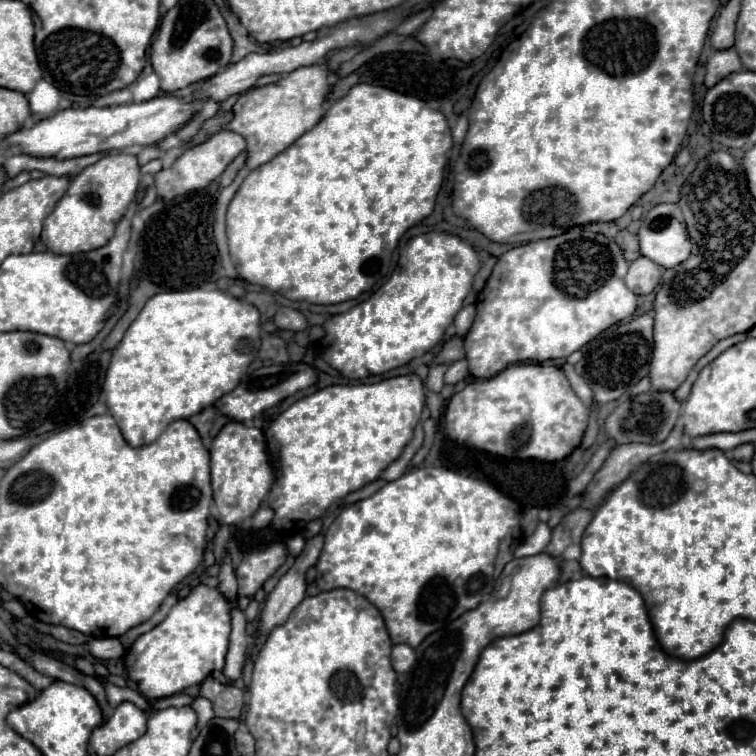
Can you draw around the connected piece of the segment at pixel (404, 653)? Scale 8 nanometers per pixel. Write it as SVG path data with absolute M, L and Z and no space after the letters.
M396 644L392 648L392 666L398 674L408 672L414 666L414 660L416 660L414 650L408 644Z

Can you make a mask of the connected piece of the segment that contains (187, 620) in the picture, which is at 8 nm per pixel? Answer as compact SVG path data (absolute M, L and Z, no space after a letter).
M198 584L186 598L178 600L176 606L168 612L168 616L150 632L142 634L128 652L128 678L136 682L140 694L144 698L164 698L178 694L190 686L202 684L202 680L214 670L224 668L224 656L228 652L228 636L230 636L230 608L234 604L224 598L218 588L210 588L206 584Z

